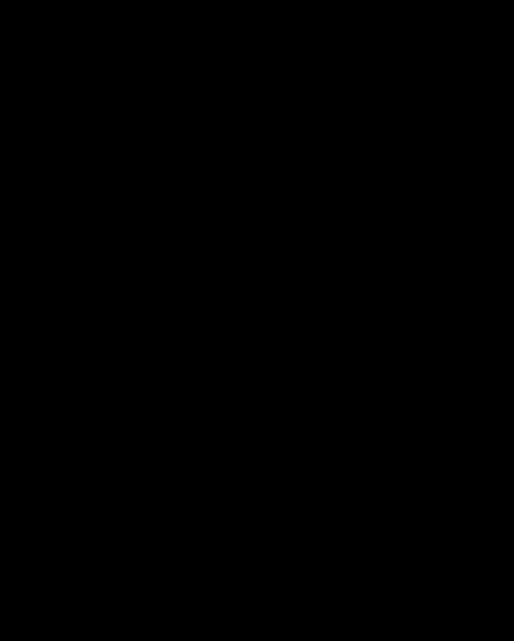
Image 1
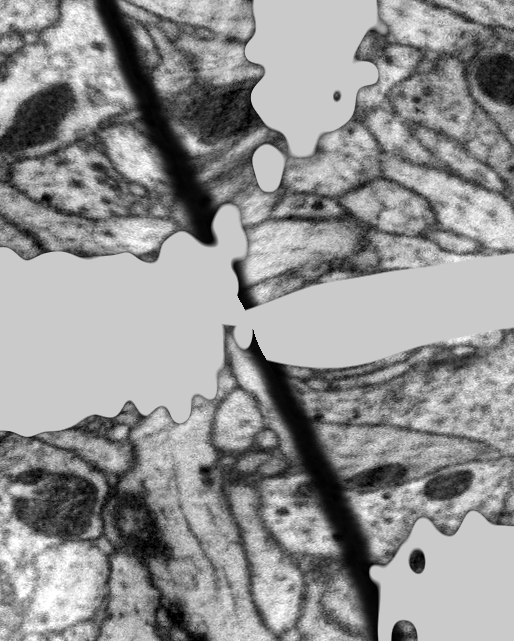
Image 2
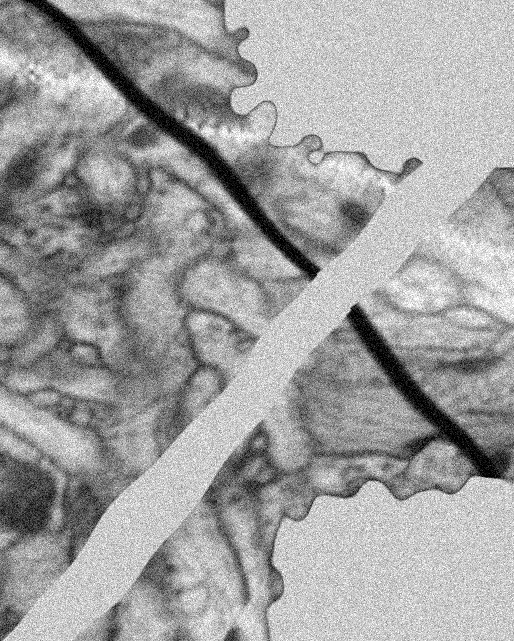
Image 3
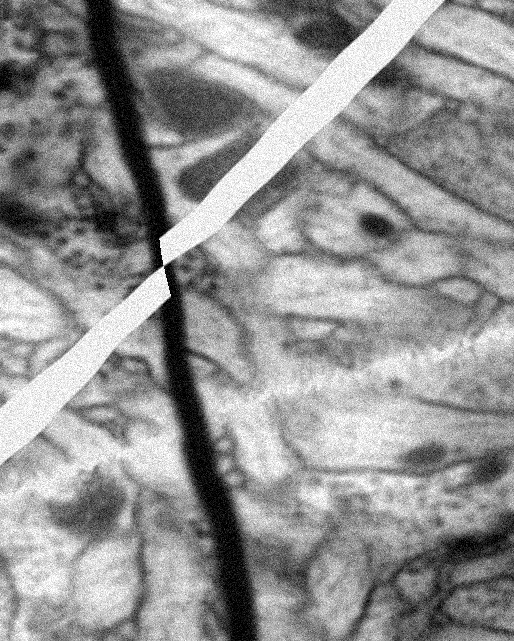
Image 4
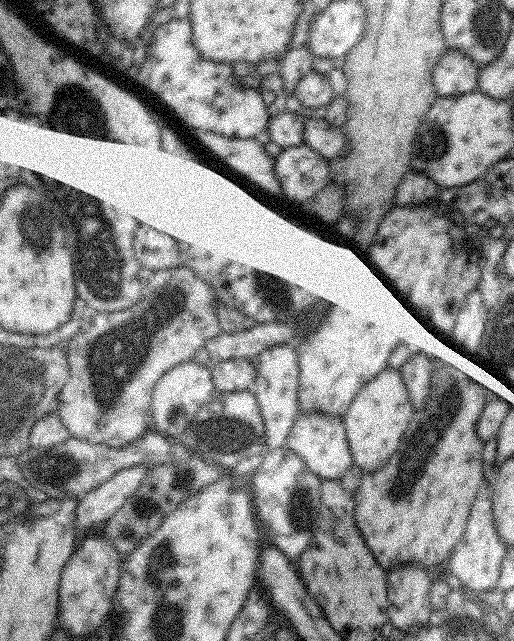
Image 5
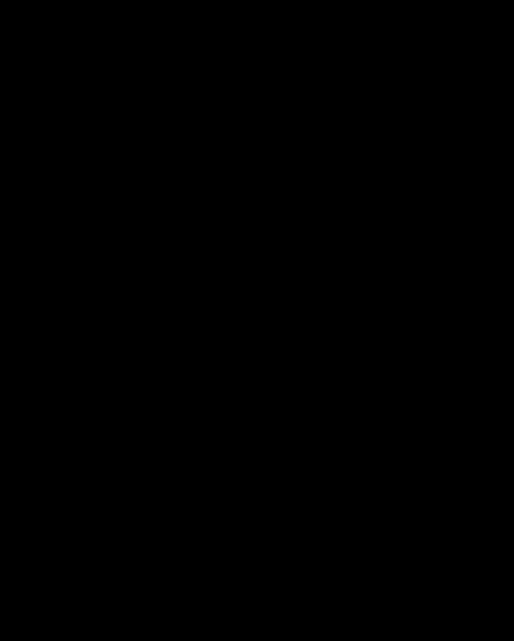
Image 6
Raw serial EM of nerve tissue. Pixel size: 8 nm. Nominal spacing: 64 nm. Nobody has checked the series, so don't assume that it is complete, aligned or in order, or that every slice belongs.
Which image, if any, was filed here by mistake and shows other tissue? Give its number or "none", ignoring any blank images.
5

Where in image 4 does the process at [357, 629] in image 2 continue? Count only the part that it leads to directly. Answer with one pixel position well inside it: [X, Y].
[341, 585]

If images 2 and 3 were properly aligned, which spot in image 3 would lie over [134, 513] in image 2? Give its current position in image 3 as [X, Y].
[94, 505]

